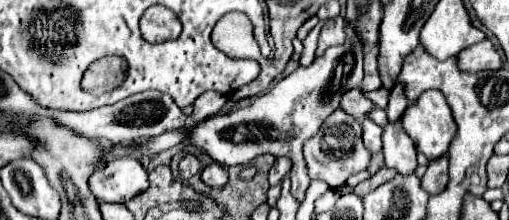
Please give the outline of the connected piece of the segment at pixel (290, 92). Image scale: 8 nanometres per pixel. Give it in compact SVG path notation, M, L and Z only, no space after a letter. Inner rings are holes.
M350 25L346 27L346 31L350 33L350 41L346 41L346 45L330 47L322 57L316 57L310 67L298 67L296 71L286 75L280 83L276 83L268 93L258 97L252 105L236 109L232 113L214 115L214 117L208 117L206 121L198 123L190 131L192 145L202 147L214 161L218 161L224 167L246 165L248 161L252 161L254 157L264 155L264 153L270 153L274 157L290 157L292 160L292 169L289 173L290 193L294 195L294 199L298 203L302 203L306 197L306 189L310 185L310 177L306 173L306 165L304 165L304 157L302 157L302 147L310 137L314 137L318 133L324 119L340 107L340 97L346 91L360 87L360 81L364 77L362 45L358 45L358 37L354 37L354 31L350 29ZM338 63L340 63L340 85L338 85L338 89L334 89L332 79L334 79L334 71L336 71ZM238 125L244 125L242 141L234 139L238 135L236 133Z

